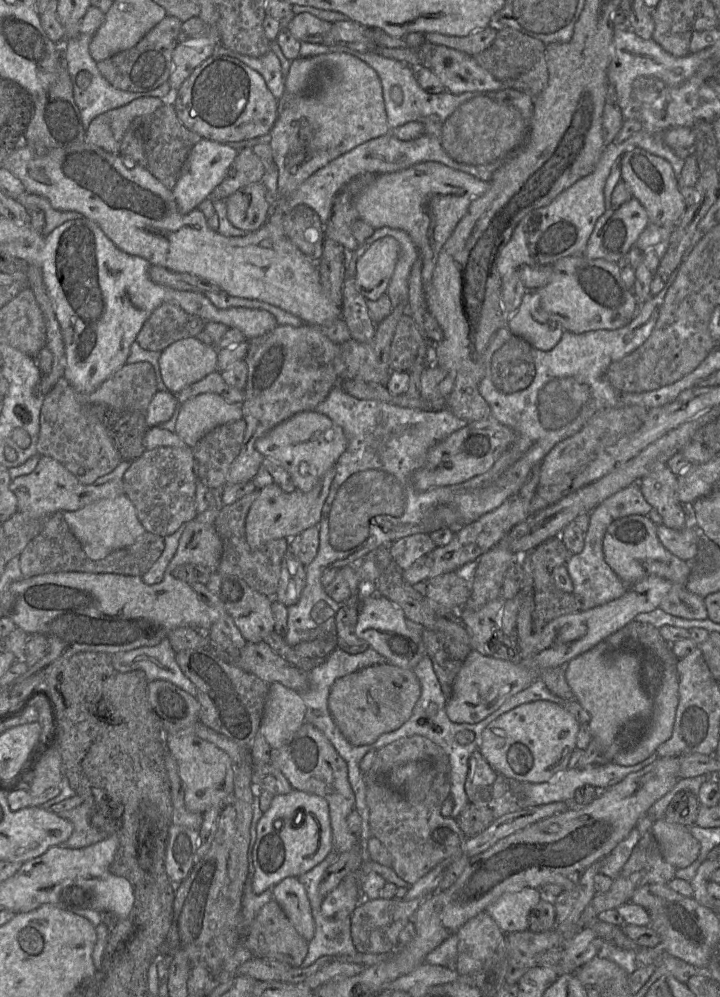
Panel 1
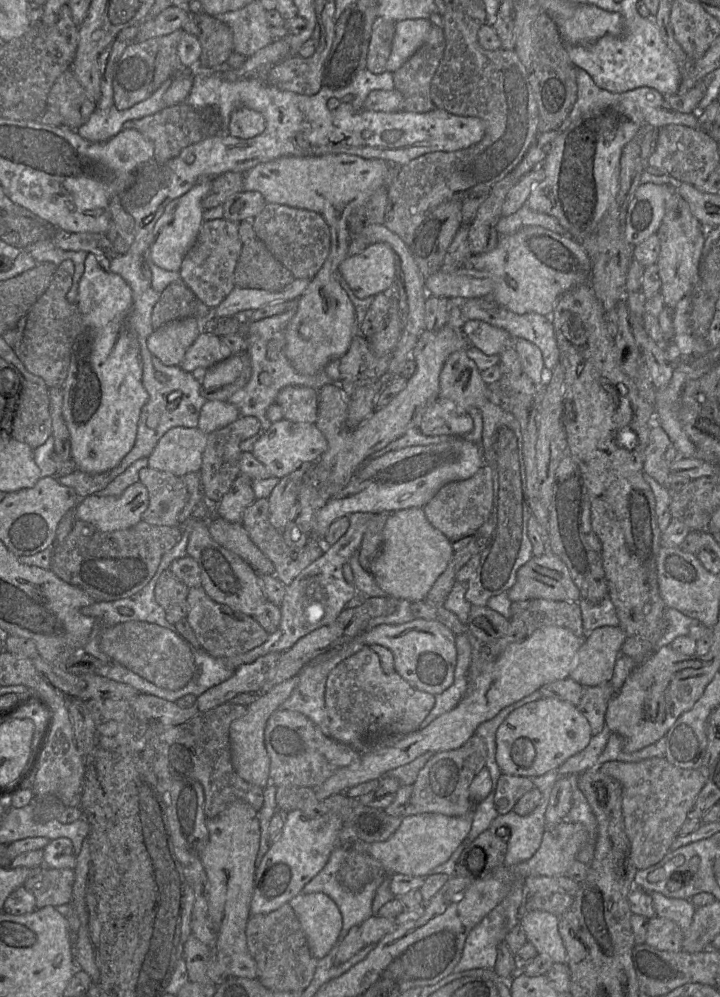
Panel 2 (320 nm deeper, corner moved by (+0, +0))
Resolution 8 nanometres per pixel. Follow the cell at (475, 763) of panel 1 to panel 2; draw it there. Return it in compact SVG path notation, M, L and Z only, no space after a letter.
M501 773L494 794L494 805L500 815L513 810L518 800L534 788L530 778Z

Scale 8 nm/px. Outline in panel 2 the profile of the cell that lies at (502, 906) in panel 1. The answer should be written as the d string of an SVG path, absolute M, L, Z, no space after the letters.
M541 910L525 911L519 924L539 955L549 956L554 963L567 964L567 951L559 933L558 916Z

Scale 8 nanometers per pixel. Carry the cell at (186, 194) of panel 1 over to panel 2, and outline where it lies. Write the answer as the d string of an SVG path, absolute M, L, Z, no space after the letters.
M211 178L199 181L188 192L173 200L166 207L154 228L154 242L149 252L149 262L167 271L180 271L182 262L195 244L204 222L202 199L210 191L212 183Z

